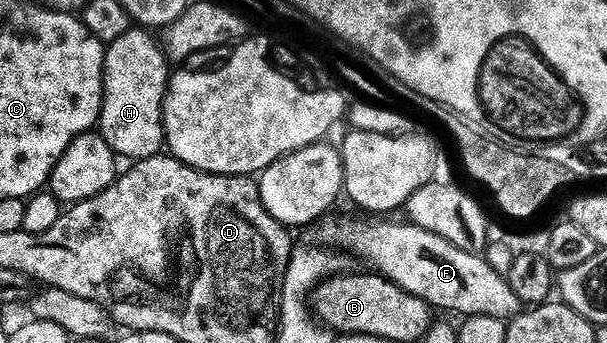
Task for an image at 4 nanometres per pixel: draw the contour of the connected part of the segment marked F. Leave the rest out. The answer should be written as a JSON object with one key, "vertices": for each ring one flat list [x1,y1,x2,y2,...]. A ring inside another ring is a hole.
{"vertices":[[337,220,322,230,322,243,335,250,342,248,346,253,354,252,359,259,374,264,377,267,374,269,386,280,398,284,403,290,407,290,407,294,415,294,415,298,423,298,423,302,427,302,434,310,442,308,445,312,458,312,461,318,490,316,506,322,522,311,521,300,515,298,515,290,511,290,508,279,497,274,488,265,484,255,459,250,459,246,451,246,447,238,439,238,439,234,431,234,412,222,404,223,360,224,357,220]]}

